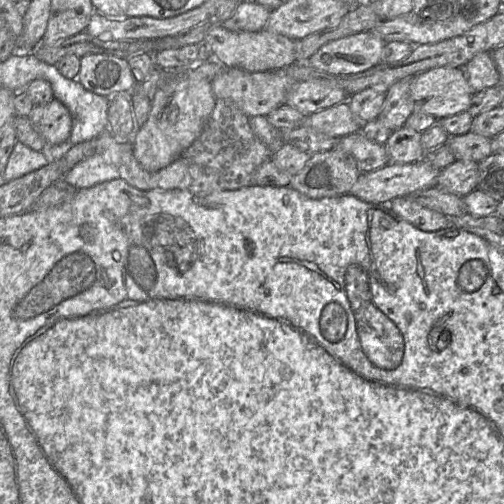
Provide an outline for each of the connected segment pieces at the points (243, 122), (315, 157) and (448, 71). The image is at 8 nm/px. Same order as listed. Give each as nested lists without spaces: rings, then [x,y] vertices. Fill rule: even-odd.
[[[216,99],[214,109],[208,118],[207,122],[204,125],[204,128],[199,135],[199,137],[187,148],[174,162],[172,162],[167,167],[156,171],[148,172],[141,167],[136,158],[134,157],[133,148],[131,152],[126,151],[122,154],[121,163],[119,166],[119,178],[125,180],[128,184],[141,189],[141,190],[182,190],[188,191],[195,194],[208,194],[214,191],[223,191],[223,190],[236,190],[245,186],[253,184],[253,175],[256,169],[265,161],[269,160],[271,157],[271,151],[265,143],[263,143],[253,132],[250,123],[249,116],[247,116],[241,109],[239,109],[232,101],[227,99]]]
[[[339,150],[314,153],[289,186],[320,199],[347,194],[361,175],[353,156]]]
[[[436,67],[414,76],[410,86],[413,111],[441,119],[467,111],[473,92],[461,67]]]

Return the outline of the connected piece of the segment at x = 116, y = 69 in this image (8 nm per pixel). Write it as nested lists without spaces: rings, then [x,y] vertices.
[[[88,54],[80,59],[77,79],[85,89],[107,97],[133,88],[134,79],[127,59],[111,54]]]

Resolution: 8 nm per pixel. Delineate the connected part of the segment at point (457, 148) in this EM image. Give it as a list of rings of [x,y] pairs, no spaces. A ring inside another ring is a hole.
[[[469,131],[466,134],[450,136],[448,146],[456,160],[480,162],[492,153],[491,138]]]

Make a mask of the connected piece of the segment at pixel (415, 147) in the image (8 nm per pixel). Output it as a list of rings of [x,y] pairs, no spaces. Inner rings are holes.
[[[405,124],[394,130],[385,143],[390,163],[408,164],[423,159],[425,149],[421,144],[421,135]]]

